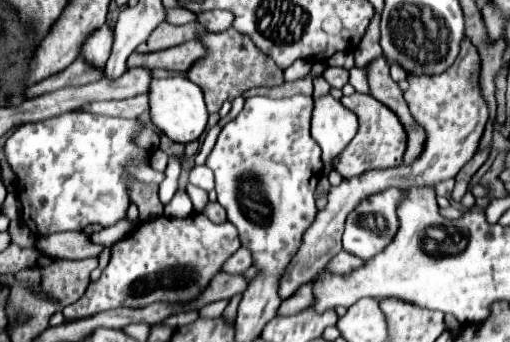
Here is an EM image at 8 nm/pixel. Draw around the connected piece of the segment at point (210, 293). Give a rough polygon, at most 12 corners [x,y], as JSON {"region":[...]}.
{"region":[[217,273],[211,289],[203,293],[201,309],[219,299],[231,299],[243,293],[249,279],[239,273]]}

